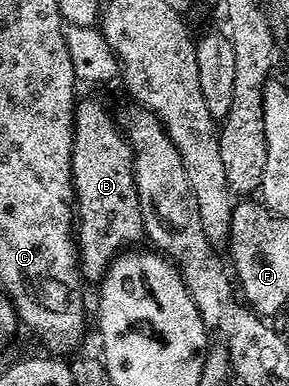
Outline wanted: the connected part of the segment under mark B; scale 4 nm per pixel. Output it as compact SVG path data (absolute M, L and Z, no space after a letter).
M97 97L76 102L73 111L73 192L75 194L75 240L79 250L81 275L86 282L100 282L113 258L138 244L145 232L145 215L137 194L134 173L135 154L128 136L113 122L111 114Z

